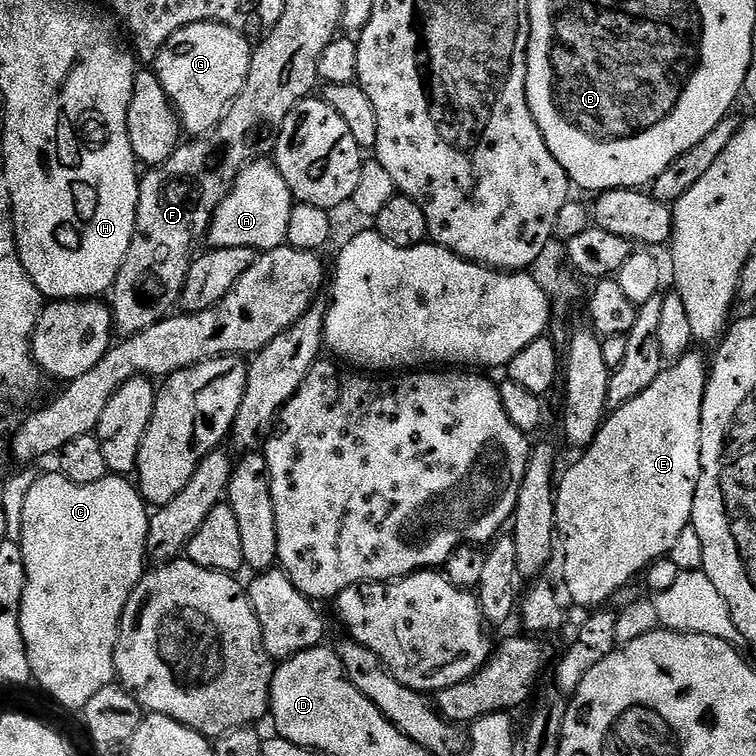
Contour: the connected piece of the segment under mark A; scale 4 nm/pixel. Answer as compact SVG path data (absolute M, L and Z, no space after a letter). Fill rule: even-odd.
M268 158L255 160L240 171L226 198L212 215L207 243L214 248L246 246L256 249L260 254L283 248L290 230L290 214L293 207L294 197L290 186L286 186L286 178L282 178L275 163Z

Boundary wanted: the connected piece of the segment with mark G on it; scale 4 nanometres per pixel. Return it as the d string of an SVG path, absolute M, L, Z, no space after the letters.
M212 20L186 26L164 43L155 58L154 71L176 109L181 129L189 137L203 138L220 125L233 98L246 82L252 49L249 37Z

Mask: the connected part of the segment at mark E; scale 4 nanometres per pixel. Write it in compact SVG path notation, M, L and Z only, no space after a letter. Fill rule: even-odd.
M690 350L681 360L675 361L671 366L665 367L663 372L638 394L638 398L630 398L622 407L615 409L605 419L603 426L598 430L594 442L589 448L579 453L580 460L576 460L559 477L555 485L556 493L556 530L559 539L564 539L564 588L572 599L573 605L589 610L595 609L595 604L604 604L615 597L620 588L627 588L633 583L636 575L643 573L656 560L663 560L668 552L684 536L684 531L689 531L694 510L694 494L700 481L700 423L702 422L702 402L704 401L704 388L708 384L709 369L706 360Z

